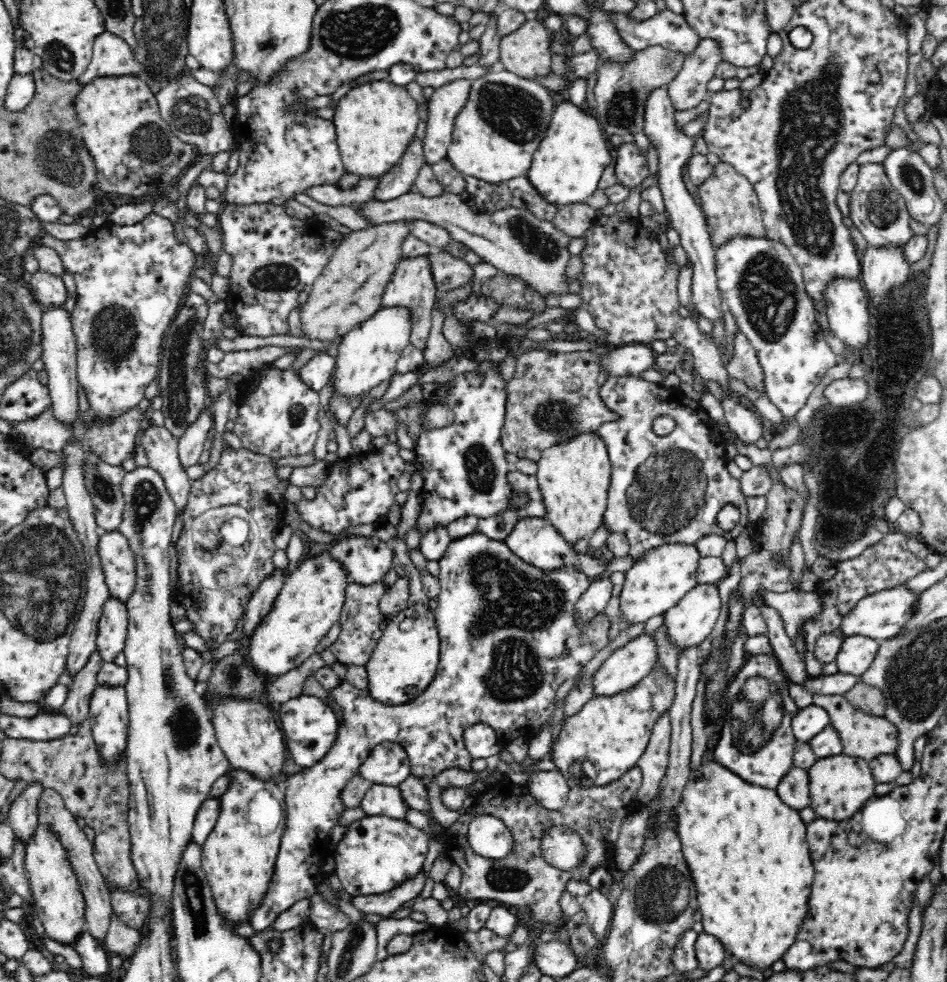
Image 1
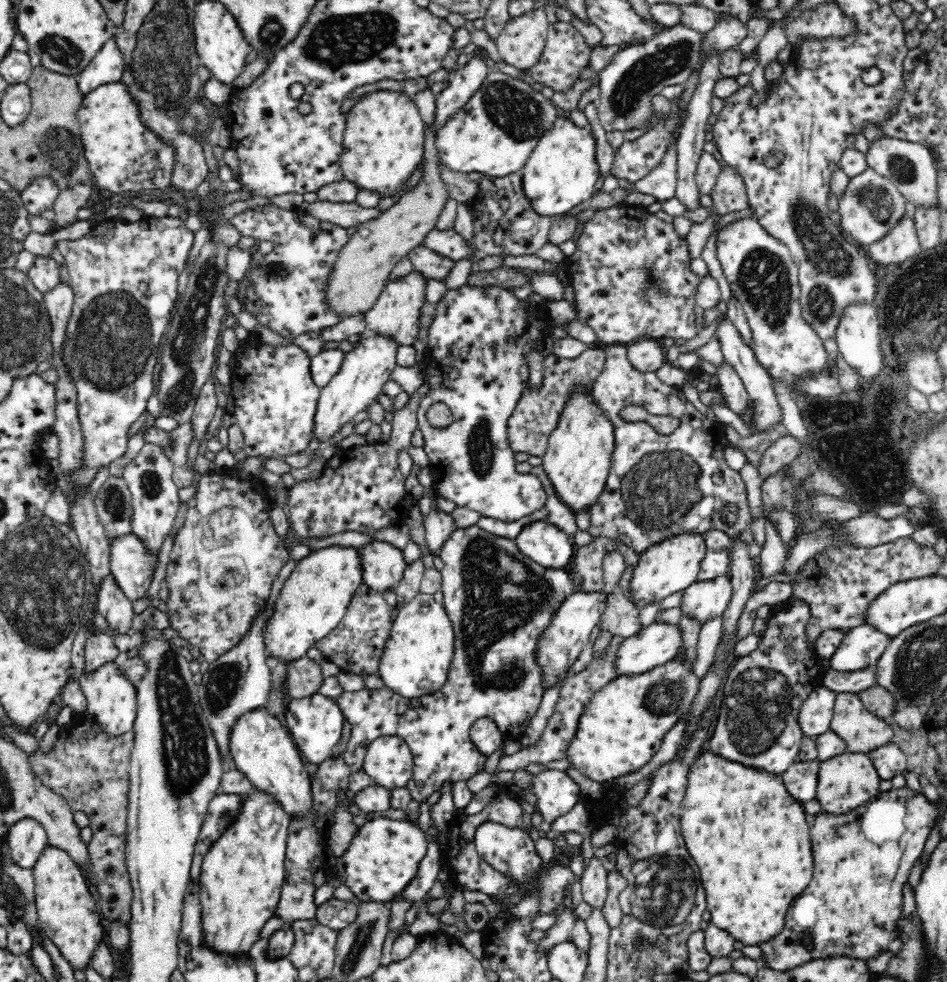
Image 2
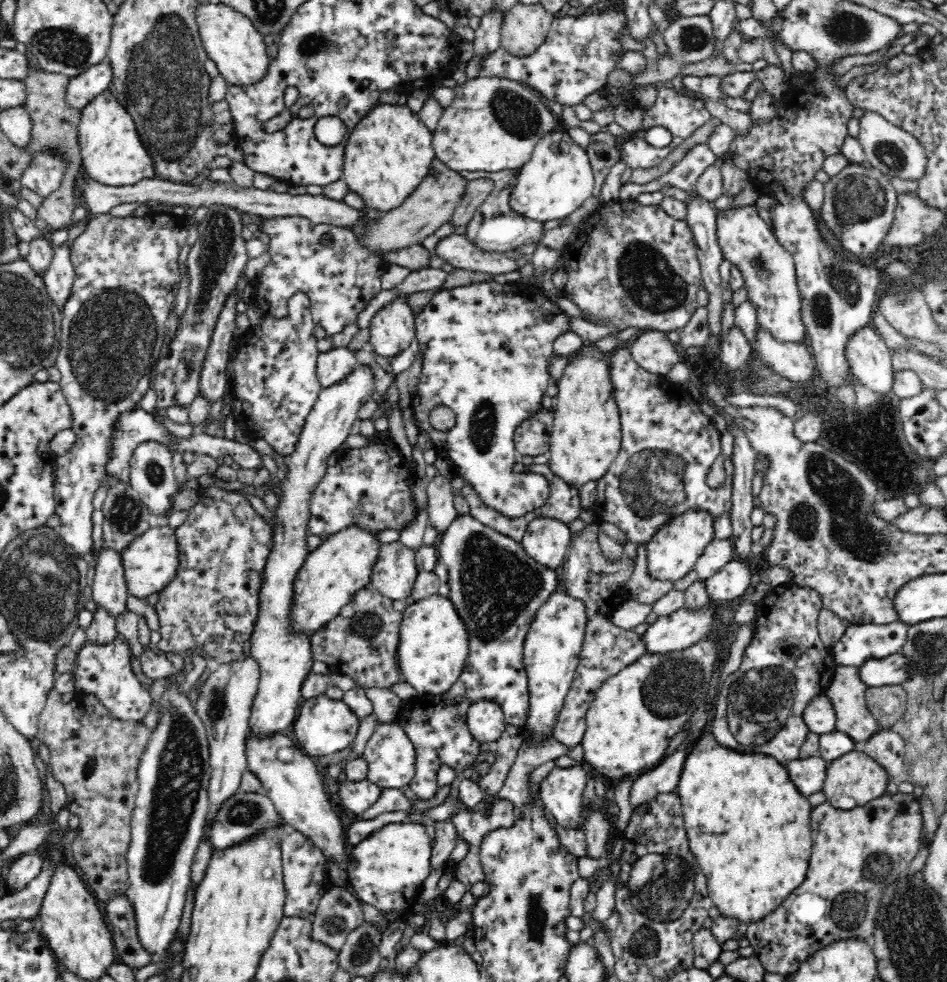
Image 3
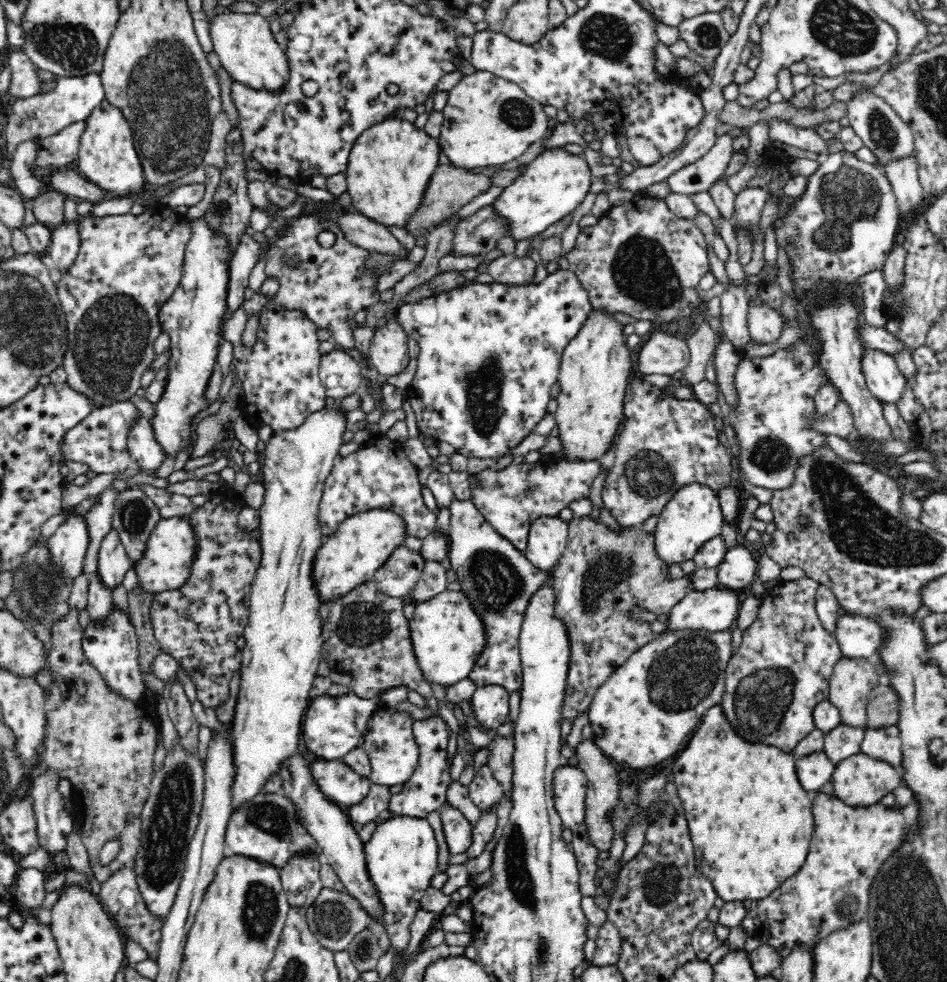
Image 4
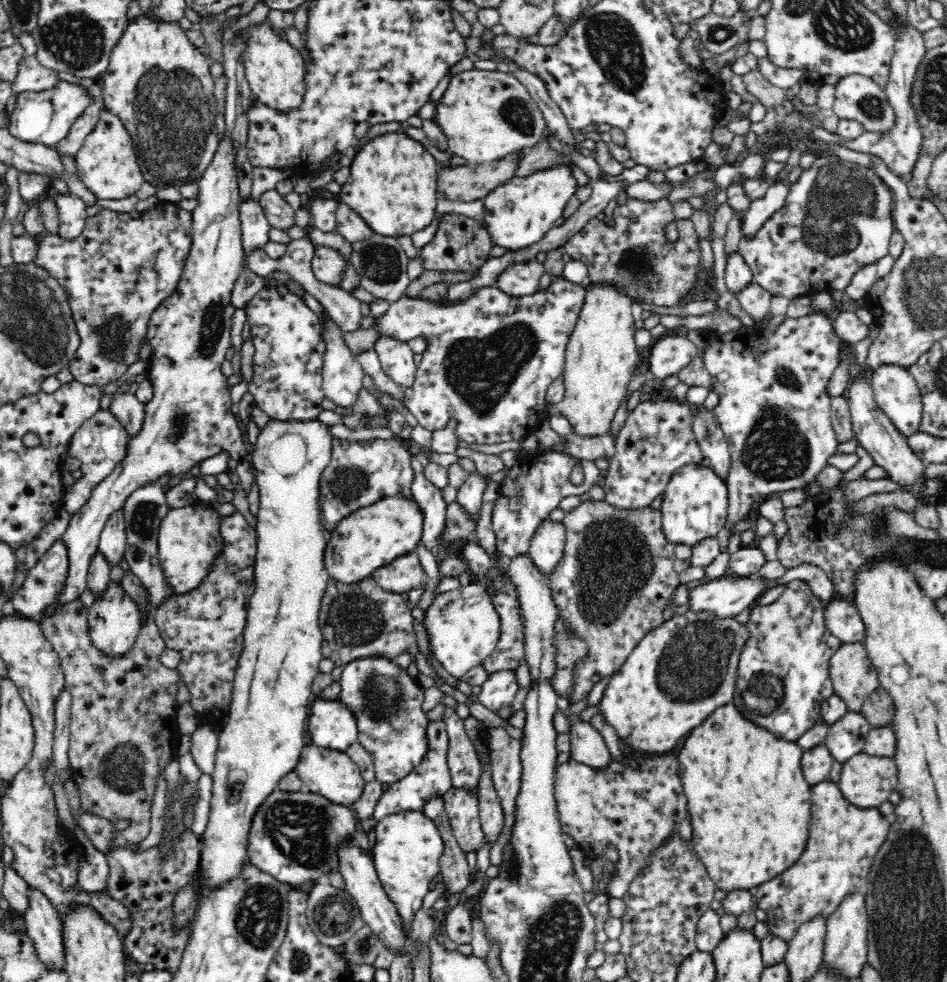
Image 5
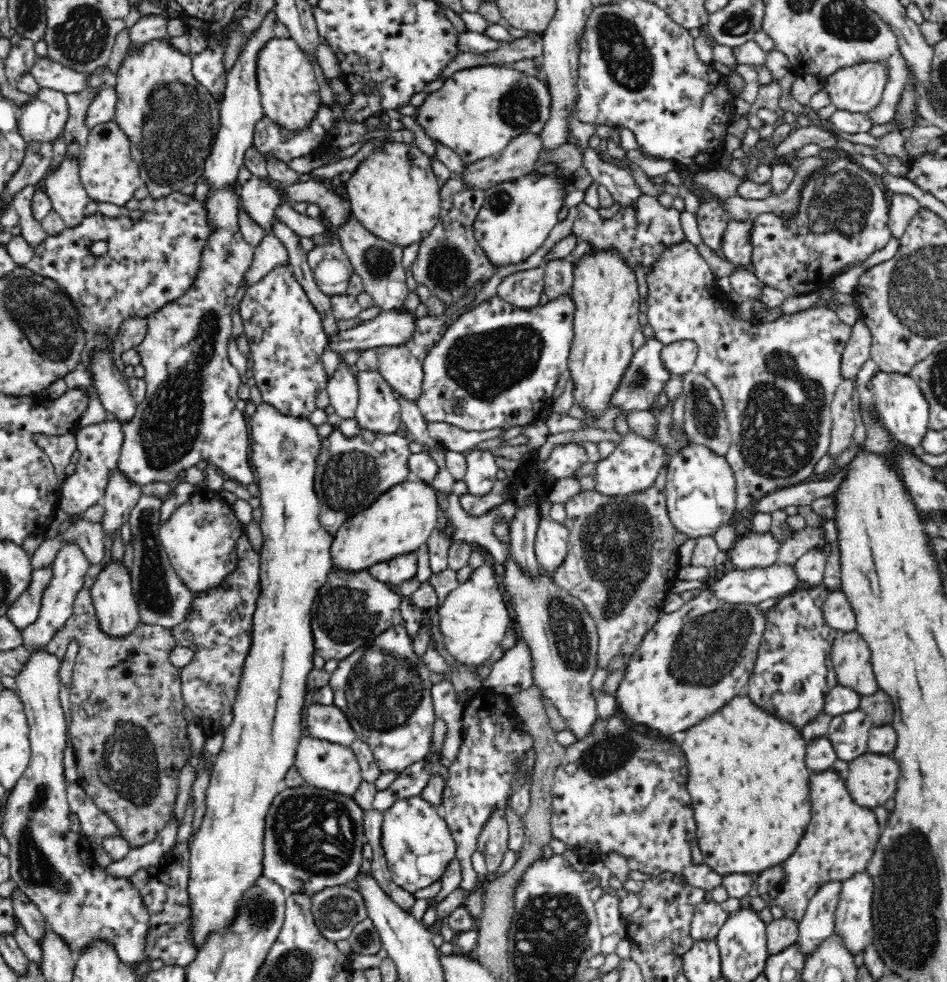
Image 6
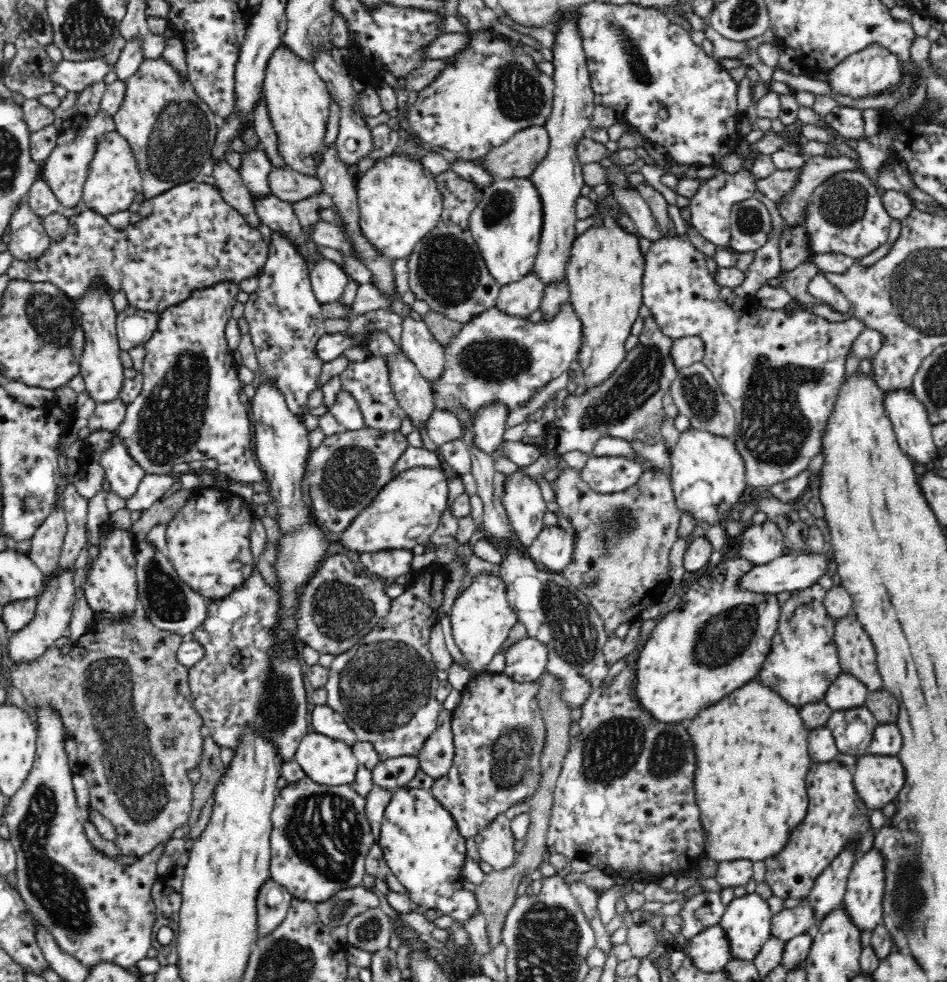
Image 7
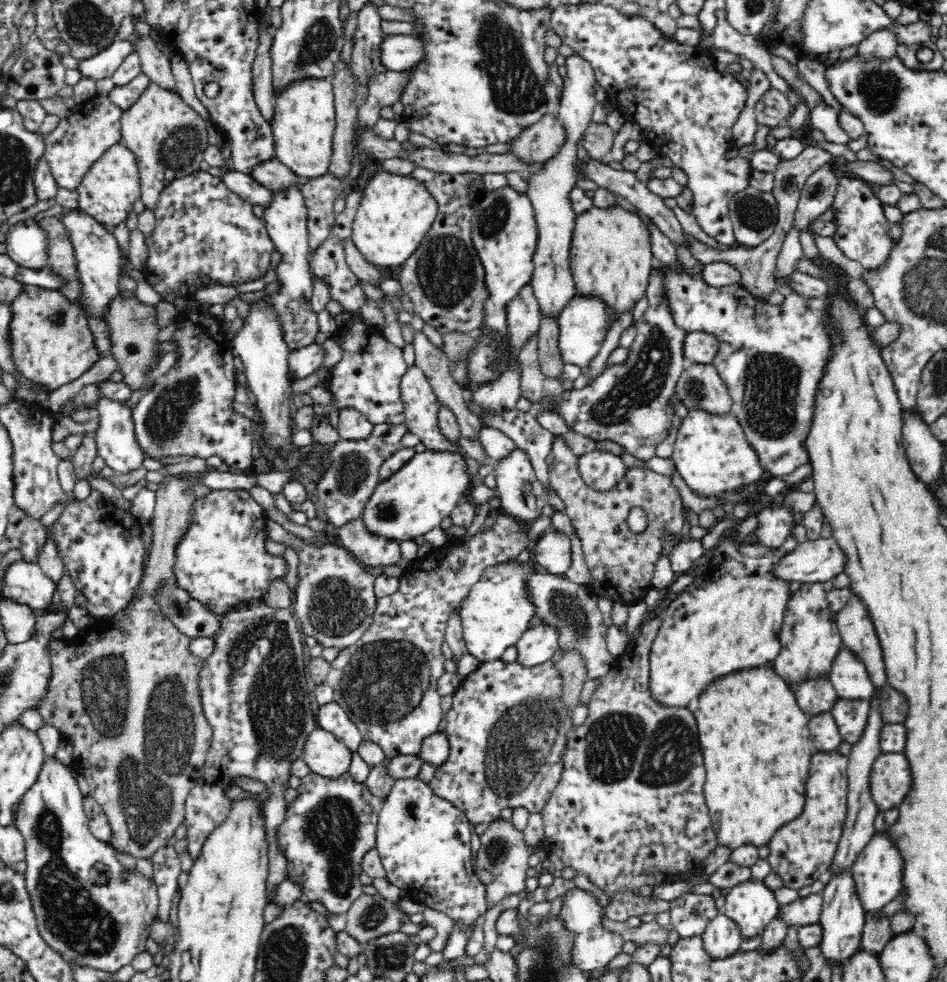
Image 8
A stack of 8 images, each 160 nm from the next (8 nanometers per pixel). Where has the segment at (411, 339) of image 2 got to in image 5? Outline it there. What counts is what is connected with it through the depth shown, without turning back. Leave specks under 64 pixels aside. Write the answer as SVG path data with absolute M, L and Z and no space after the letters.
M379 338L374 346L382 370L399 386L410 388L416 378L417 366L408 343Z

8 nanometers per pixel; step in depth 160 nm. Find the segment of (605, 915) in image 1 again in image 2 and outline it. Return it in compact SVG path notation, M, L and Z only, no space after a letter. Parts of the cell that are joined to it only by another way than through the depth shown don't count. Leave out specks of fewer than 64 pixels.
M592 856L588 862L588 868L584 870L578 883L582 885L581 893L584 902L590 904L592 908L602 907L607 897L607 875L604 870L607 863L605 859Z

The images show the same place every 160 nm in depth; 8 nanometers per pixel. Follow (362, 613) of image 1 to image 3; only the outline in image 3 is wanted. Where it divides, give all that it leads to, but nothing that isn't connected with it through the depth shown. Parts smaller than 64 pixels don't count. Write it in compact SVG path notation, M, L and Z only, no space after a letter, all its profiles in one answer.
M370 582L340 612L311 635L314 660L324 662L329 673L350 677L362 688L392 688L404 682L400 669L400 626L403 613L394 610L392 599L382 596Z

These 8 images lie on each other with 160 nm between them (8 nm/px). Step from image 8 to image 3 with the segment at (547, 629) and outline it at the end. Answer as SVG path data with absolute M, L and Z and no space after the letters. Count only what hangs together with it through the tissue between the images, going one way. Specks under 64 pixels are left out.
M490 697L477 698L468 705L466 724L470 734L484 745L487 742L498 741L507 725L500 703Z

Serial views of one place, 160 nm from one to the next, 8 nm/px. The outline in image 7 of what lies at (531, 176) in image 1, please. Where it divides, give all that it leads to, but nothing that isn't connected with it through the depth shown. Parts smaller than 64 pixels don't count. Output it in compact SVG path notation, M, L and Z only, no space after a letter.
M496 178L490 186L480 189L480 199L469 218L469 229L490 275L501 288L533 272L542 217L540 197L528 178Z

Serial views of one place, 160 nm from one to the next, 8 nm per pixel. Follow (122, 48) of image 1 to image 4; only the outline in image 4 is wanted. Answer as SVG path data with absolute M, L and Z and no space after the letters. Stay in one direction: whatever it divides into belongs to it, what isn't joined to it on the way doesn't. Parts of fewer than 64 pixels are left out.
M98 74L68 78L56 77L53 89L42 91L28 98L15 98L12 104L12 113L8 114L8 122L2 130L4 145L2 146L3 158L6 163L14 160L14 152L22 142L37 140L54 136L62 132L66 126L86 121L92 110L105 100L105 94Z

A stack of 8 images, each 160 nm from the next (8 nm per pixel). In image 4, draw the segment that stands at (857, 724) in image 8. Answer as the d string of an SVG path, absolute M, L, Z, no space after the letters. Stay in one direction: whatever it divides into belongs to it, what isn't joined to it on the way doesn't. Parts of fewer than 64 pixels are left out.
M844 722L825 732L823 752L836 766L842 760L861 753L868 727L852 726Z

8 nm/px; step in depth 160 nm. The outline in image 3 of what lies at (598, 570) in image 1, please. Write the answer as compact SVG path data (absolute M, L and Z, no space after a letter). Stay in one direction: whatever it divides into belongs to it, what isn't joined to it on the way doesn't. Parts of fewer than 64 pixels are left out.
M538 517L528 524L520 544L536 562L551 569L559 569L572 536L568 524L558 519Z

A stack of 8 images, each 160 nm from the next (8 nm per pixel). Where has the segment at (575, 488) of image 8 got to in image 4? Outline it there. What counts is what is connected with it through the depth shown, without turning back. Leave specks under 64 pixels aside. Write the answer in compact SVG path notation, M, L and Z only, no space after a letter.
M592 513L586 516L573 517L572 520L568 521L568 544L563 552L563 555L558 559L556 566L549 573L549 586L553 589L553 593L556 599L555 607L553 612L555 616L558 617L562 624L564 625L565 631L567 632L568 642L569 642L569 663L567 670L567 683L564 695L564 706L562 711L562 719L568 720L568 722L574 722L580 714L586 712L589 708L589 704L594 700L596 692L599 688L610 678L611 674L625 661L628 657L636 652L637 648L643 647L648 641L654 640L656 636L653 624L646 619L634 619L634 608L643 608L646 612L653 612L656 614L668 615L672 607L679 601L682 597L689 592L688 586L690 581L685 580L685 578L672 578L670 576L670 570L672 566L668 565L668 561L662 559L659 556L659 552L656 551L655 546L655 532L646 532L646 530L640 527L627 526L620 528L618 532L612 530L610 526L602 524L600 520L596 520Z

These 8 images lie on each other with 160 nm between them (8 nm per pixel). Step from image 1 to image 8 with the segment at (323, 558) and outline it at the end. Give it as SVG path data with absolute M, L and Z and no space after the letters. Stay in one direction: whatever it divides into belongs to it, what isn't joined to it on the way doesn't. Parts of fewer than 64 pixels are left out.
M426 449L416 452L388 480L376 485L362 512L362 519L372 532L397 542L420 542L424 535L440 526L442 520L470 492L472 477L467 456L452 449Z

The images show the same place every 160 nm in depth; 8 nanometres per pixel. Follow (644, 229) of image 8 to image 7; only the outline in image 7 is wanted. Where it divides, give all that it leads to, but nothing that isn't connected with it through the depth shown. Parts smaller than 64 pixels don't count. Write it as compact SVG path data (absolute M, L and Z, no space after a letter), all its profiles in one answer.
M614 221L612 226L600 224L590 226L586 232L574 239L571 256L566 268L566 281L569 289L569 302L575 307L585 331L585 342L580 350L578 363L581 366L581 380L587 388L605 381L624 360L624 343L631 335L631 328L638 318L638 310L643 306L643 279L647 260L640 250L638 234L628 232L624 226Z

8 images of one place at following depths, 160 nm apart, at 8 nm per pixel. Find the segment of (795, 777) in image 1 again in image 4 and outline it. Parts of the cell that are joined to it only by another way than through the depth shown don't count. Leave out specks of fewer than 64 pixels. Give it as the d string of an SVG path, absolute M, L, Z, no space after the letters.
M822 751L798 758L796 768L798 768L798 776L800 776L800 782L804 789L818 791L819 788L822 788L822 784L826 784L830 780L830 776L833 776L835 765Z

